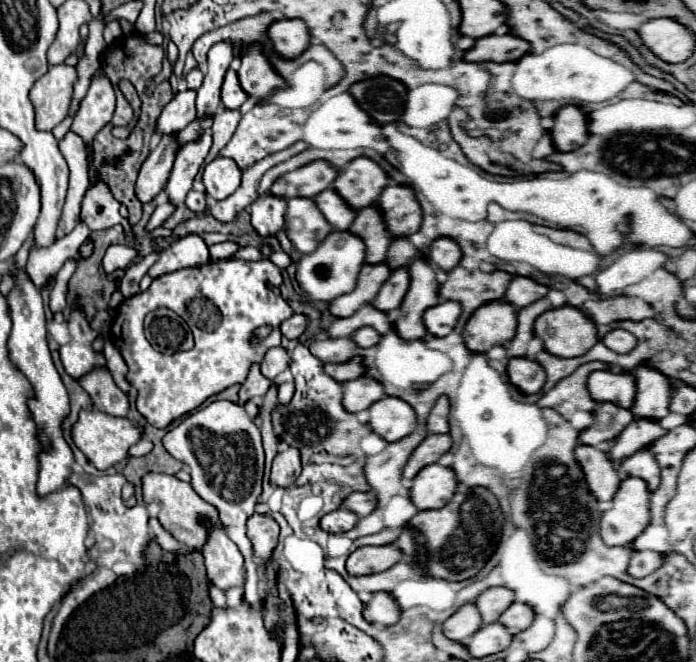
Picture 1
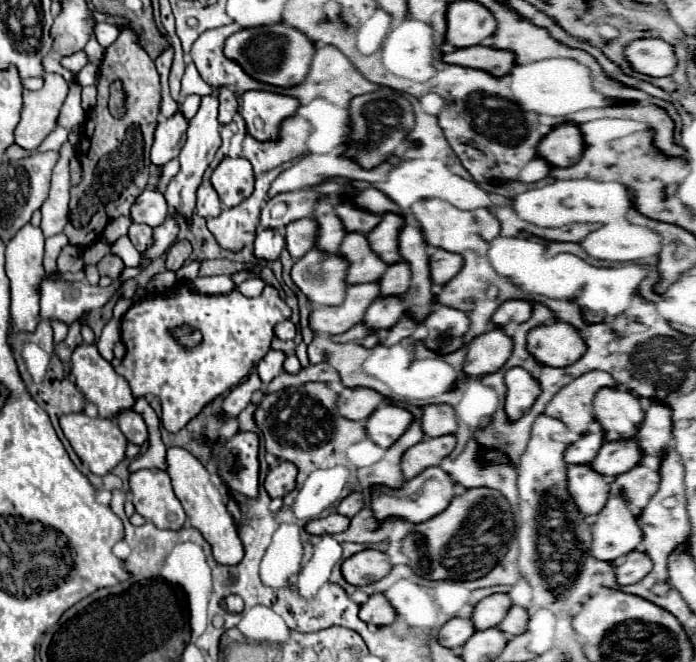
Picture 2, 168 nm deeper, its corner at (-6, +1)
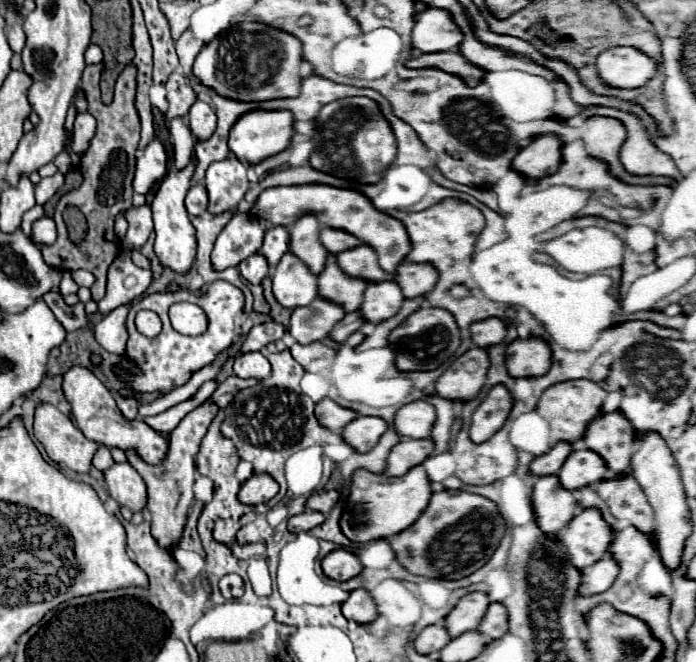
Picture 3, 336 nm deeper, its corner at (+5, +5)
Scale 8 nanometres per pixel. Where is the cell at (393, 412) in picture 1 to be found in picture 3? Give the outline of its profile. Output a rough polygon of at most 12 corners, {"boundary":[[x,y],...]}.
{"boundary":[[356,417],[342,439],[368,453],[386,431],[380,417]]}

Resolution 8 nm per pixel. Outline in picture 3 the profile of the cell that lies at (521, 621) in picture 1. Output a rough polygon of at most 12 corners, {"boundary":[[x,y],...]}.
{"boundary":[[490,603],[478,631],[490,641],[508,633],[504,605]]}

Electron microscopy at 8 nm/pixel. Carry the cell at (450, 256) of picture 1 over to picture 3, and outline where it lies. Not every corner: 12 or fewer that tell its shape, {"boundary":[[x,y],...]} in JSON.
{"boundary":[[403,261],[394,281],[406,299],[434,289],[436,271],[428,263]]}

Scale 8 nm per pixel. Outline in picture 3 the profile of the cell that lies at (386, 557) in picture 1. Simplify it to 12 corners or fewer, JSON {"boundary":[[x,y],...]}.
{"boundary":[[336,549],[322,559],[328,579],[346,581],[362,571],[356,555]]}

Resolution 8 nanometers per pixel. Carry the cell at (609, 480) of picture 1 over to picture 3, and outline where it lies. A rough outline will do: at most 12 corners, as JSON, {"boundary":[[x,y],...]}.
{"boundary":[[556,475],[536,479],[532,509],[546,537],[558,537],[576,513],[572,491]]}

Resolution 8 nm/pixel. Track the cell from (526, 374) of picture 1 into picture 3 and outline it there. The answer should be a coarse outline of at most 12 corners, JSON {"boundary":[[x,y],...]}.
{"boundary":[[504,385],[492,387],[472,415],[472,443],[488,441],[512,409]]}

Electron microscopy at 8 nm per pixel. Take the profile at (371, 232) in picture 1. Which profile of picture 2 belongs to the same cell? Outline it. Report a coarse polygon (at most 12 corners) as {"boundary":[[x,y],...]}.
{"boundary":[[347,233],[339,251],[351,263],[347,283],[381,279],[387,263],[367,235]]}

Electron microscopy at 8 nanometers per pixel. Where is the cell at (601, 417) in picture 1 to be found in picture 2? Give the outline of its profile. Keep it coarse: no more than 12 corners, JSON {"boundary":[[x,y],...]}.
{"boundary":[[605,431],[585,433],[565,451],[567,463],[591,463]]}

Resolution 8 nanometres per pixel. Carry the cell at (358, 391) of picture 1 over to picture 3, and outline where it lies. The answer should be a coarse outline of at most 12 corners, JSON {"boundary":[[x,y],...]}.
{"boundary":[[332,399],[316,403],[314,415],[322,427],[340,433],[356,419],[354,411]]}

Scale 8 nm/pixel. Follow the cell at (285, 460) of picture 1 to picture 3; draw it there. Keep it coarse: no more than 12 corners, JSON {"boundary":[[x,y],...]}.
{"boundary":[[254,475],[240,487],[238,501],[256,507],[278,493],[270,475]]}

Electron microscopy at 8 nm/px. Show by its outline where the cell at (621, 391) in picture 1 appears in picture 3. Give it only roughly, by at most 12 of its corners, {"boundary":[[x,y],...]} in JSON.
{"boundary":[[618,411],[594,419],[586,447],[618,479],[630,471],[636,433]]}

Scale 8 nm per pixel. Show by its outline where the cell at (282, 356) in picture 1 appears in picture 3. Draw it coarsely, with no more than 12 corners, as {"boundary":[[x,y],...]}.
{"boundary":[[246,353],[234,361],[234,375],[266,379],[270,363],[260,353]]}

